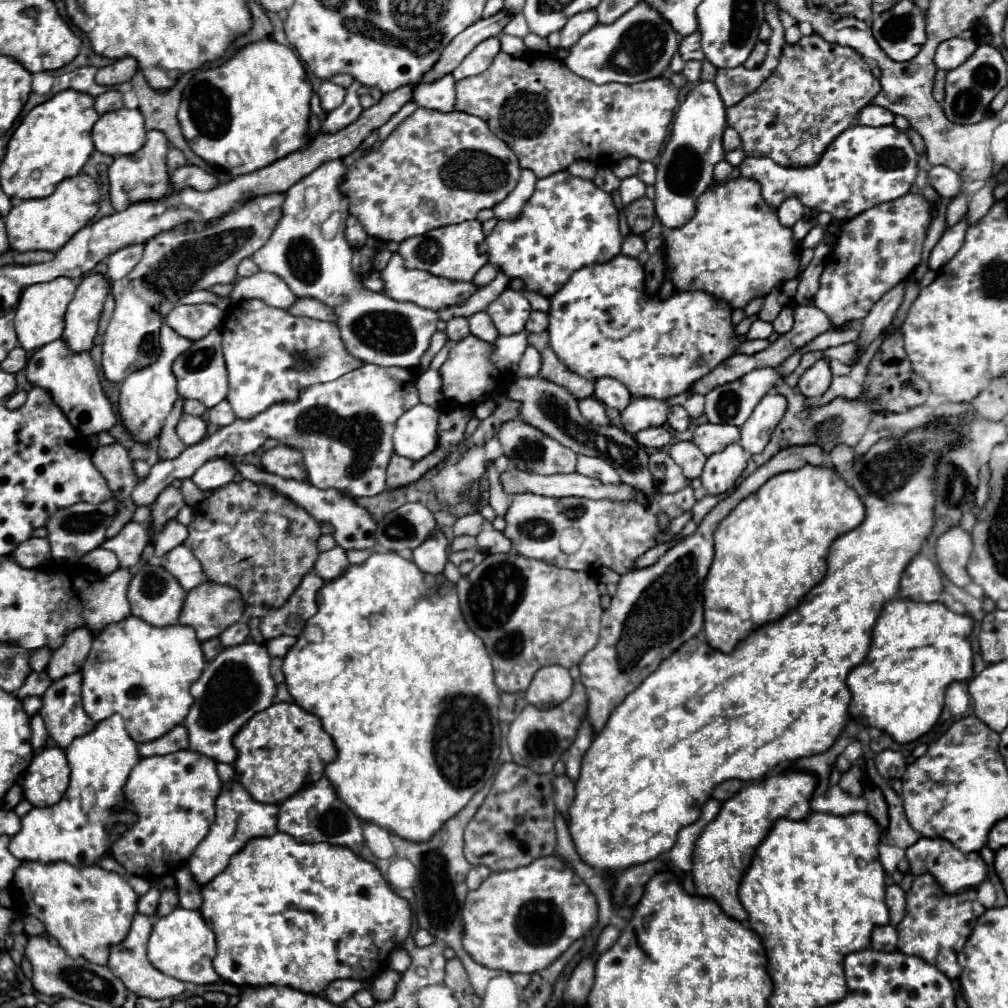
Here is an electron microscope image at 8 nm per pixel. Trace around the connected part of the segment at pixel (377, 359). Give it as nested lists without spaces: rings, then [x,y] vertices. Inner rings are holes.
[[[340,159],[326,161],[320,167],[316,167],[312,173],[302,177],[298,183],[294,183],[286,191],[286,201],[282,205],[284,215],[280,223],[276,225],[270,241],[260,247],[252,259],[262,271],[270,271],[284,279],[284,283],[292,289],[296,299],[318,299],[326,303],[332,313],[336,315],[336,327],[340,331],[340,337],[348,349],[348,353],[362,363],[376,363],[382,367],[418,367],[422,353],[430,345],[430,337],[434,335],[434,325],[438,323],[438,313],[432,309],[418,307],[414,303],[394,303],[394,299],[386,299],[386,295],[370,291],[362,285],[362,279],[352,271],[352,247],[346,243],[344,237],[344,223],[338,227],[338,233],[332,239],[322,237],[320,227],[322,223],[336,211],[340,211],[342,219],[346,217],[346,199],[340,193],[342,175],[346,173],[346,167]]]

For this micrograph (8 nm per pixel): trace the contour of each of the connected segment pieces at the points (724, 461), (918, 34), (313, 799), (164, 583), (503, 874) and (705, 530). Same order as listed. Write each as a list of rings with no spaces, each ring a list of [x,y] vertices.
[[[740,443],[728,445],[724,451],[708,457],[704,471],[700,475],[702,487],[708,495],[722,495],[734,489],[736,479],[746,469],[750,453],[740,447]]]
[[[902,1],[878,15],[872,23],[872,31],[890,59],[910,61],[926,43],[926,13],[916,3]]]
[[[322,777],[318,783],[298,791],[290,799],[280,803],[280,813],[278,813],[278,831],[292,835],[298,841],[304,843],[318,843],[326,841],[332,845],[342,845],[358,853],[362,849],[364,837],[362,837],[362,821],[350,811],[346,803],[342,803],[336,795],[334,785]]]
[[[142,565],[134,571],[134,577],[130,581],[130,589],[128,589],[128,601],[132,607],[132,615],[138,615],[140,619],[144,619],[150,625],[156,627],[166,627],[166,625],[174,625],[178,623],[178,615],[184,603],[184,589],[178,583],[178,579],[174,579],[174,575],[170,575],[170,571],[166,571],[164,567],[152,567],[152,565]]]
[[[548,855],[548,857],[534,859],[530,865],[518,867],[514,871],[498,871],[498,873],[492,873],[478,889],[468,891],[466,901],[464,901],[464,909],[462,909],[462,925],[464,925],[464,931],[462,931],[462,947],[464,947],[464,951],[476,963],[480,963],[480,965],[484,965],[488,969],[498,969],[498,971],[506,971],[506,973],[536,973],[536,971],[546,969],[552,961],[556,961],[576,939],[584,937],[586,931],[590,931],[592,925],[596,925],[596,921],[598,921],[598,905],[596,905],[596,899],[594,899],[592,891],[588,889],[588,885],[564,861],[560,861],[556,855]]]
[[[794,445],[780,449],[768,463],[744,479],[732,495],[720,501],[704,517],[694,535],[672,547],[658,559],[658,563],[644,569],[632,569],[622,575],[618,591],[612,597],[612,605],[602,615],[600,639],[580,661],[580,681],[588,693],[588,723],[594,735],[604,729],[612,711],[658,667],[662,659],[670,657],[682,643],[692,639],[704,627],[702,585],[714,557],[714,531],[718,523],[772,475],[780,471],[794,471],[808,463],[820,465],[822,459],[824,451],[818,445]]]

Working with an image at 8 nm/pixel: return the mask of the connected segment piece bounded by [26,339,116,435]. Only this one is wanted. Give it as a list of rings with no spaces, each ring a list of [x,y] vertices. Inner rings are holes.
[[[56,339],[32,353],[26,365],[26,379],[34,387],[46,389],[52,401],[64,411],[68,421],[84,435],[96,435],[100,431],[108,431],[116,423],[112,405],[100,387],[98,371],[92,363],[90,351],[72,353],[64,339]]]

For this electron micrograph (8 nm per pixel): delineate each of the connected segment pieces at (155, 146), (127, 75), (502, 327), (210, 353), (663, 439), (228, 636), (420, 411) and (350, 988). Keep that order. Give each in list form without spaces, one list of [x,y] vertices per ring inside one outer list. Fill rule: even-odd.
[[[148,131],[148,139],[142,149],[134,155],[120,155],[108,169],[110,177],[110,199],[116,211],[124,211],[132,203],[140,201],[158,201],[168,193],[168,169],[166,169],[166,155],[168,155],[168,139],[162,131]]]
[[[124,57],[124,59],[118,59],[106,67],[100,67],[98,73],[96,73],[96,83],[98,85],[120,85],[120,83],[126,83],[134,77],[138,69],[138,61],[132,59],[132,57]]]
[[[506,287],[496,301],[492,301],[486,309],[490,319],[494,321],[500,335],[512,335],[524,329],[530,317],[530,303],[522,291]]]
[[[210,331],[206,337],[200,341],[194,341],[188,351],[184,351],[172,365],[172,373],[178,381],[178,393],[184,399],[198,399],[202,401],[208,409],[218,405],[220,401],[226,399],[228,393],[228,377],[226,377],[226,365],[222,357],[222,347],[220,347],[222,335],[220,331]]]
[[[650,427],[634,435],[636,441],[648,449],[662,449],[672,441],[672,435],[666,427]]]
[[[234,623],[226,631],[222,631],[220,641],[224,647],[234,647],[238,643],[244,643],[248,639],[248,633],[250,633],[248,623]]]
[[[418,403],[406,411],[394,431],[394,451],[412,461],[420,461],[438,447],[438,411],[430,405]]]
[[[338,979],[334,983],[330,983],[330,987],[324,991],[326,997],[334,1003],[342,1003],[346,999],[350,999],[356,991],[368,987],[366,981],[356,981],[356,979]]]

